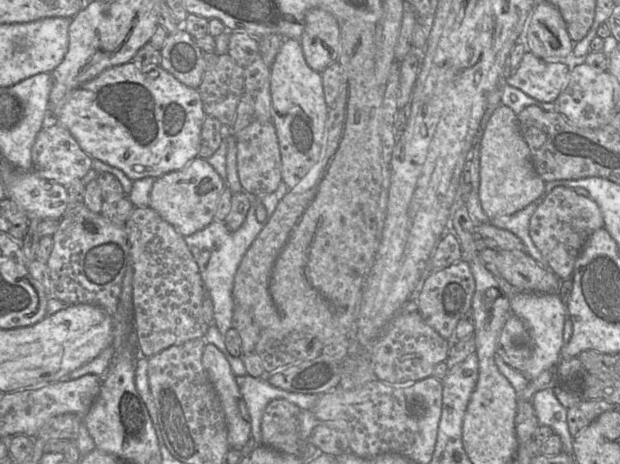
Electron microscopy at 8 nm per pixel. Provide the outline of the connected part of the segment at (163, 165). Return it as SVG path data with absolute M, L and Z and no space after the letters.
M134 61L104 70L94 79L73 90L55 117L92 159L115 167L132 180L159 178L181 170L198 157L200 136L207 115L198 89L188 87L160 65L139 66Z

